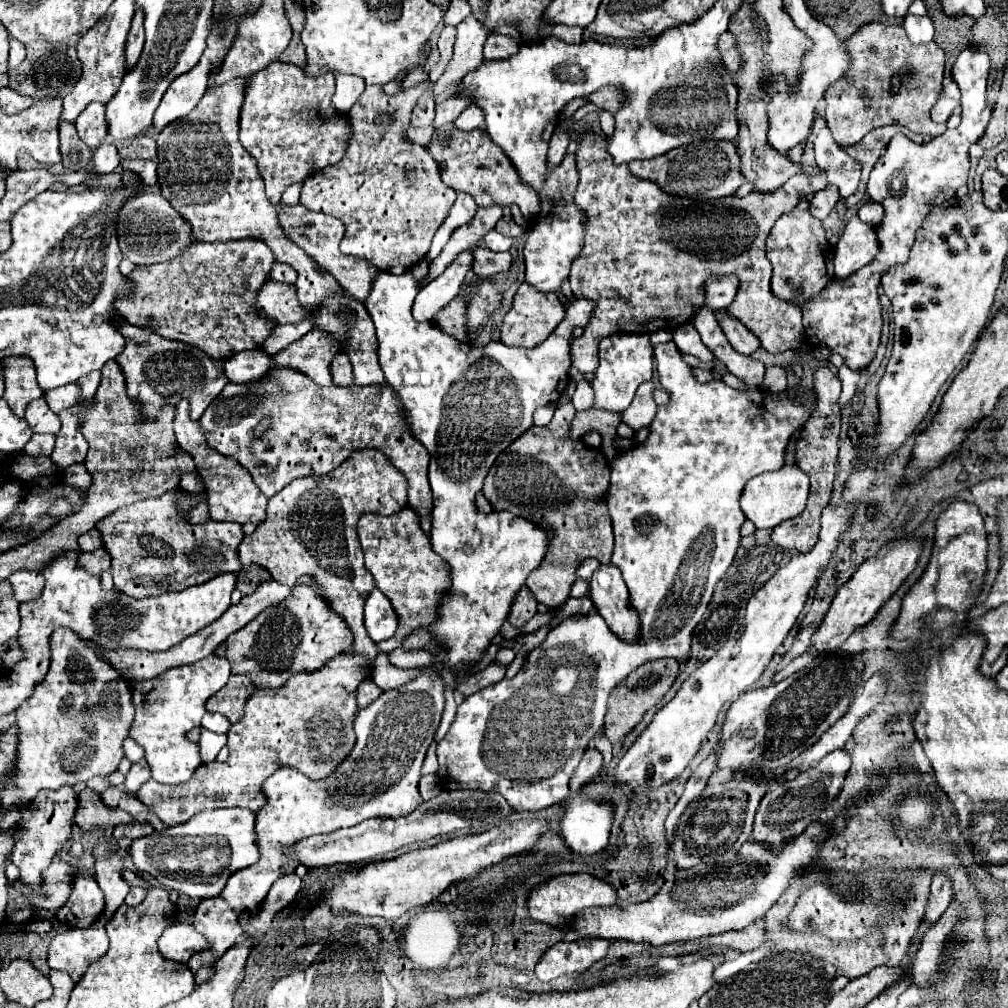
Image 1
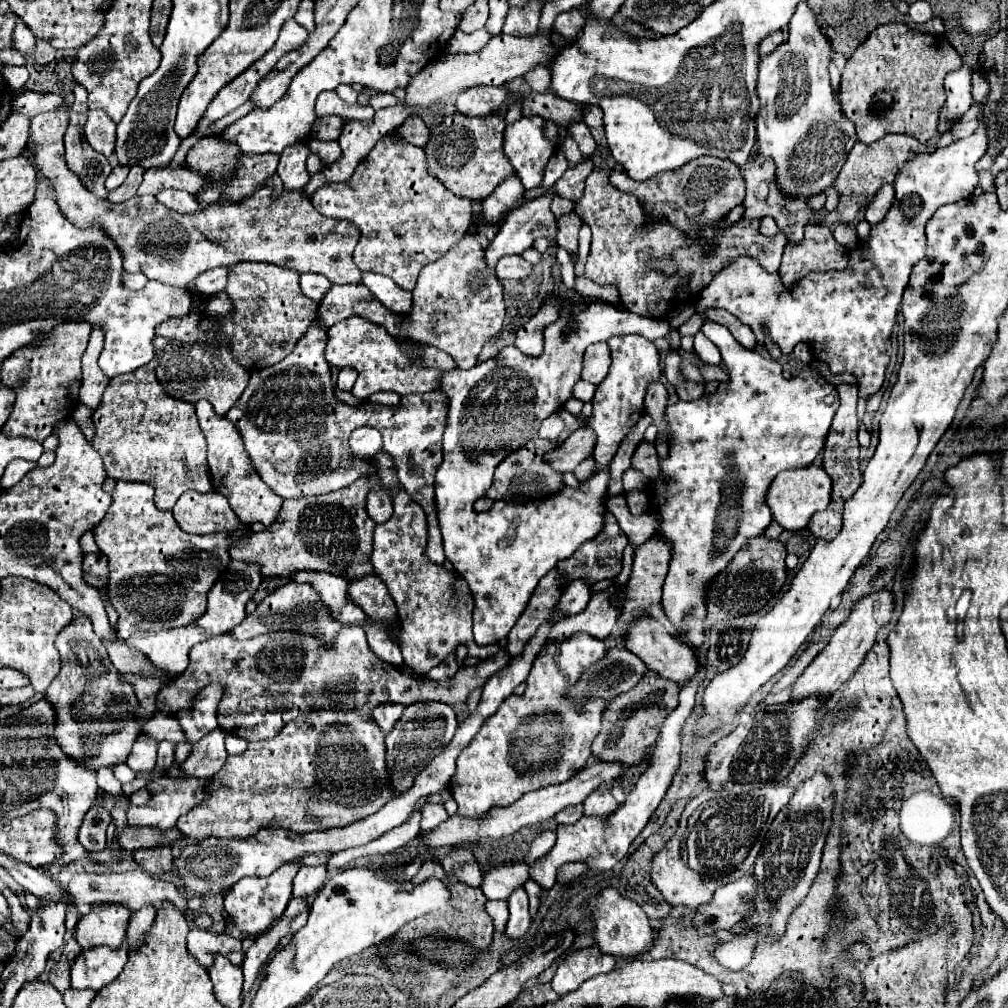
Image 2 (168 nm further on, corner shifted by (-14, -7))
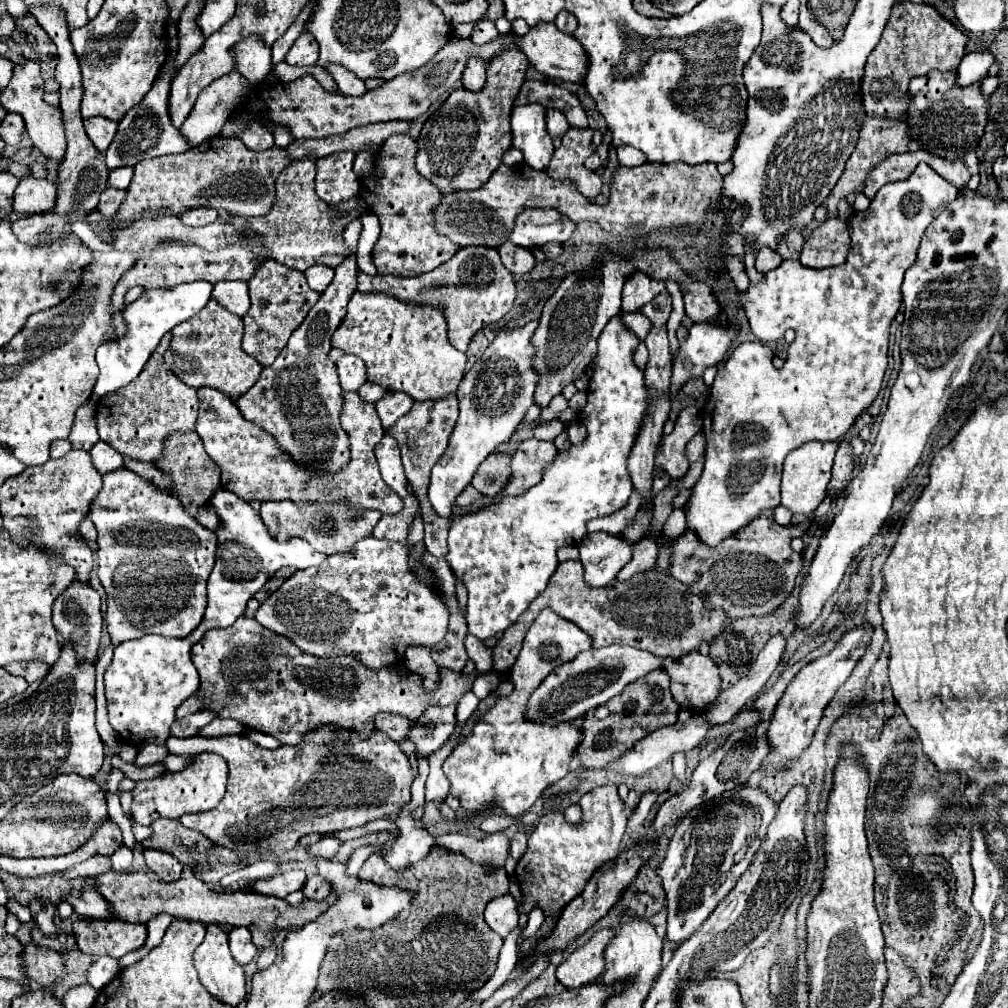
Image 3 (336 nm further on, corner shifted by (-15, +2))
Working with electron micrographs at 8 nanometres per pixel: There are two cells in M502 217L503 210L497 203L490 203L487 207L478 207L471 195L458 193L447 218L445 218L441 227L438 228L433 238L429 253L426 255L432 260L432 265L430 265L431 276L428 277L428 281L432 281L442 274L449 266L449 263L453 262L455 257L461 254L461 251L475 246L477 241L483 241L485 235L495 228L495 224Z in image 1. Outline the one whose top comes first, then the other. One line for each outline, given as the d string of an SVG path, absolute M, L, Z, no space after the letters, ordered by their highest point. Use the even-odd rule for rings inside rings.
M458 193L447 218L445 218L441 227L438 228L426 257L429 257L430 260L437 258L441 249L449 241L452 232L459 226L463 226L466 222L471 221L473 215L476 214L477 207L471 195Z
M490 203L487 207L477 207L472 220L456 228L447 244L441 249L439 256L432 260L432 265L430 265L431 276L428 277L428 281L432 281L442 274L449 263L461 254L461 251L475 246L477 241L483 241L485 235L495 228L495 224L502 217L503 210L497 203Z

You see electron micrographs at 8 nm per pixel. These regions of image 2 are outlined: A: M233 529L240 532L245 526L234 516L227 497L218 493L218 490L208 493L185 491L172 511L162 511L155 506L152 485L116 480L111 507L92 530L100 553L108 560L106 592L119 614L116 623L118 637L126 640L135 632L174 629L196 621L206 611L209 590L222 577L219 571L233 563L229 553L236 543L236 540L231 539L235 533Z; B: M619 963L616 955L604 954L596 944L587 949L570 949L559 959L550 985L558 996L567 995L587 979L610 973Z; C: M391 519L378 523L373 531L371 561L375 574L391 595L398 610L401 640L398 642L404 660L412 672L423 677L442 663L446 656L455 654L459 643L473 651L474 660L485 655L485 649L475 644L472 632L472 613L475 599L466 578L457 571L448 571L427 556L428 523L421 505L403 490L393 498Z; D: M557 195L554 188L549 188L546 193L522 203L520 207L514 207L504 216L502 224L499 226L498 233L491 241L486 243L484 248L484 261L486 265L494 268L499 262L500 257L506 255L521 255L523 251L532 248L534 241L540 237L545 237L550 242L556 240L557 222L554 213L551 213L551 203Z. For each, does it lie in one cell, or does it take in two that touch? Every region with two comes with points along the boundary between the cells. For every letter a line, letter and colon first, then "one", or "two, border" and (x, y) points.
A: two, border (172, 511), (176, 523), (187, 532), (205, 534), (216, 531), (229, 531), (232, 533)
B: one
C: one
D: one

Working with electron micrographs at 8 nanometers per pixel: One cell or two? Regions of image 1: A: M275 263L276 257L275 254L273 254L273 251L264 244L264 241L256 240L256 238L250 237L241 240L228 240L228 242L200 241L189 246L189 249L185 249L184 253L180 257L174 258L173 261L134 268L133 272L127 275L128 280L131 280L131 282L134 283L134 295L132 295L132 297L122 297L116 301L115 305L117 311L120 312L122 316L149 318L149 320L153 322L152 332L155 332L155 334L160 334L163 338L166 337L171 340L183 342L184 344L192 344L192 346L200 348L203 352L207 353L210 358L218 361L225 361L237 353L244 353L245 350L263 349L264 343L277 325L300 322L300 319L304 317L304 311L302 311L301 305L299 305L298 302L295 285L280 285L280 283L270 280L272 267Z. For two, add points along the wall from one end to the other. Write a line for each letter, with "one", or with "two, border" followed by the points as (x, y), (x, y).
A: two, border (270, 280), (257, 292), (255, 296), (256, 305), (278, 324)

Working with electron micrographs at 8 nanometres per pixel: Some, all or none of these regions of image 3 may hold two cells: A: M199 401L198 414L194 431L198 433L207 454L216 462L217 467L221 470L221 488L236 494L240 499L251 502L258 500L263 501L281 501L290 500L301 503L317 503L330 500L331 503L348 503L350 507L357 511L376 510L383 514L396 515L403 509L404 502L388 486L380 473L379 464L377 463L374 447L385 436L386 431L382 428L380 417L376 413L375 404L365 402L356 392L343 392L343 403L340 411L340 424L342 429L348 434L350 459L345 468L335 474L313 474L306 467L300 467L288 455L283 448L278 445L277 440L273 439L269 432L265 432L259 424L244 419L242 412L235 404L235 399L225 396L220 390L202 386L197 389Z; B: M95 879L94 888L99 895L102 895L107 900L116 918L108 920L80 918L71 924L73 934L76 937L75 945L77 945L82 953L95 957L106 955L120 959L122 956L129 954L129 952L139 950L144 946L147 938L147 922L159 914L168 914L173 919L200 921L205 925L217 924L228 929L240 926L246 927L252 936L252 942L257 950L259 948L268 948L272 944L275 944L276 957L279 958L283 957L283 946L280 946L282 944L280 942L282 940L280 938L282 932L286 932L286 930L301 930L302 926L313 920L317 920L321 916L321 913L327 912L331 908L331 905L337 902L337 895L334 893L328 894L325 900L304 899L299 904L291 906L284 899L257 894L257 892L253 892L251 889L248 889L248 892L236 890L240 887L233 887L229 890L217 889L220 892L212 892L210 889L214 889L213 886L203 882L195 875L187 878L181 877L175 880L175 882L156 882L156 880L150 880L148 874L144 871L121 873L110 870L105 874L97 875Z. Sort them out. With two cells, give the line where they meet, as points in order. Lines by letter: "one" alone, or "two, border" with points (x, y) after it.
A: one
B: two, border (116, 918), (131, 922), (146, 925)

